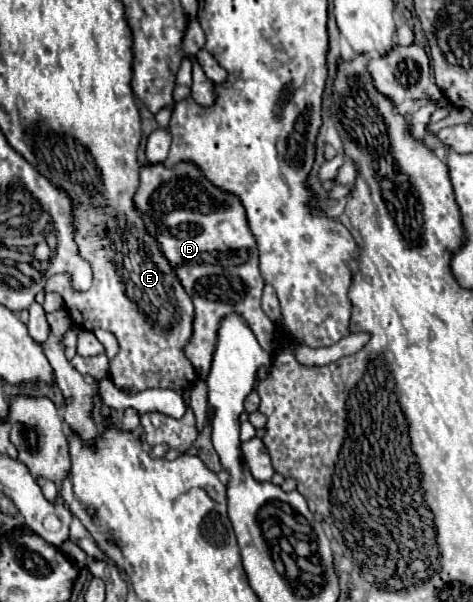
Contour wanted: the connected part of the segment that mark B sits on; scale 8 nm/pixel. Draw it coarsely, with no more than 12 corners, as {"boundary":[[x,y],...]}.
{"boundary":[[145,165],[135,209],[193,301],[205,379],[223,315],[277,349],[255,237],[195,165]]}

